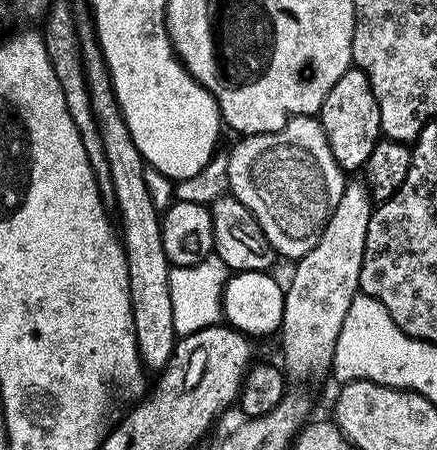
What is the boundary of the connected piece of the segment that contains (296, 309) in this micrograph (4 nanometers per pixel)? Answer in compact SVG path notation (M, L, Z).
M350 179L316 246L294 263L295 270L285 289L279 331L281 364L290 379L307 380L328 373L333 365L335 344L347 309L360 291L359 273L362 272L367 228L373 211L368 186L360 179Z

